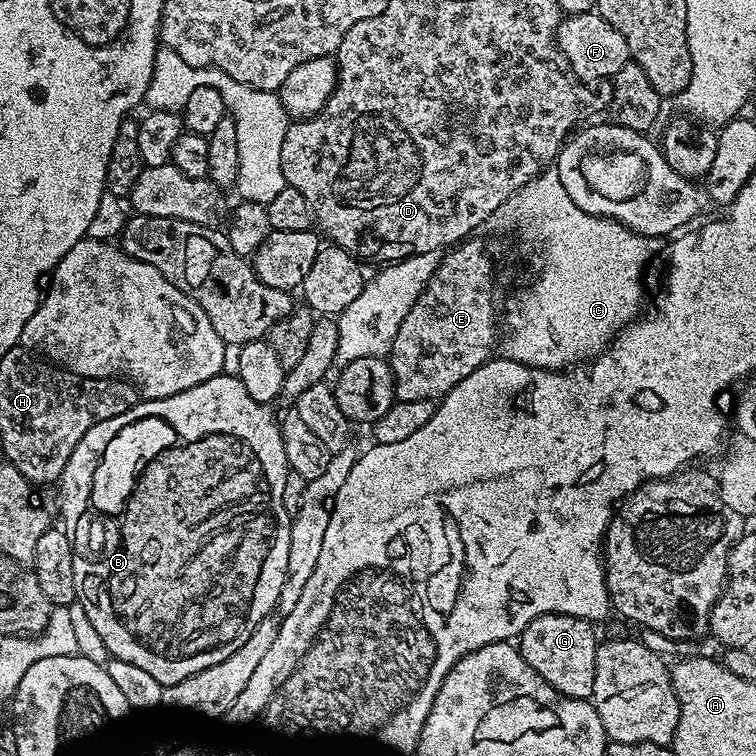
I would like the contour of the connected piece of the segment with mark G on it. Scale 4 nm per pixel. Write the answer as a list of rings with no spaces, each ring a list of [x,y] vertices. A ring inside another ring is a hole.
[[[553,612],[542,614],[538,618],[534,618],[534,622],[530,622],[526,626],[526,630],[520,633],[518,647],[522,658],[526,658],[529,666],[550,686],[554,686],[554,690],[558,690],[563,696],[587,700],[594,690],[595,652],[598,645],[598,637],[596,638],[596,632],[592,628],[595,627],[589,621],[577,616],[554,614]]]

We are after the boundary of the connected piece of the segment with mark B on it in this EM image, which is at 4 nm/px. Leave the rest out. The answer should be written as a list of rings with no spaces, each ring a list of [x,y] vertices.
[[[235,374],[215,376],[190,390],[182,390],[161,400],[141,399],[122,414],[106,418],[106,422],[98,422],[86,430],[82,442],[74,446],[70,462],[66,462],[58,489],[60,508],[65,518],[76,520],[70,527],[76,600],[82,610],[86,610],[86,618],[90,618],[90,626],[94,626],[109,657],[139,666],[162,686],[176,684],[190,674],[225,660],[236,649],[236,645],[250,638],[252,631],[267,616],[273,615],[286,582],[286,562],[290,558],[292,516],[282,504],[282,488],[289,471],[284,437],[277,417],[272,417],[265,405],[254,402],[254,398],[246,394],[246,386],[242,386],[240,377]]]

